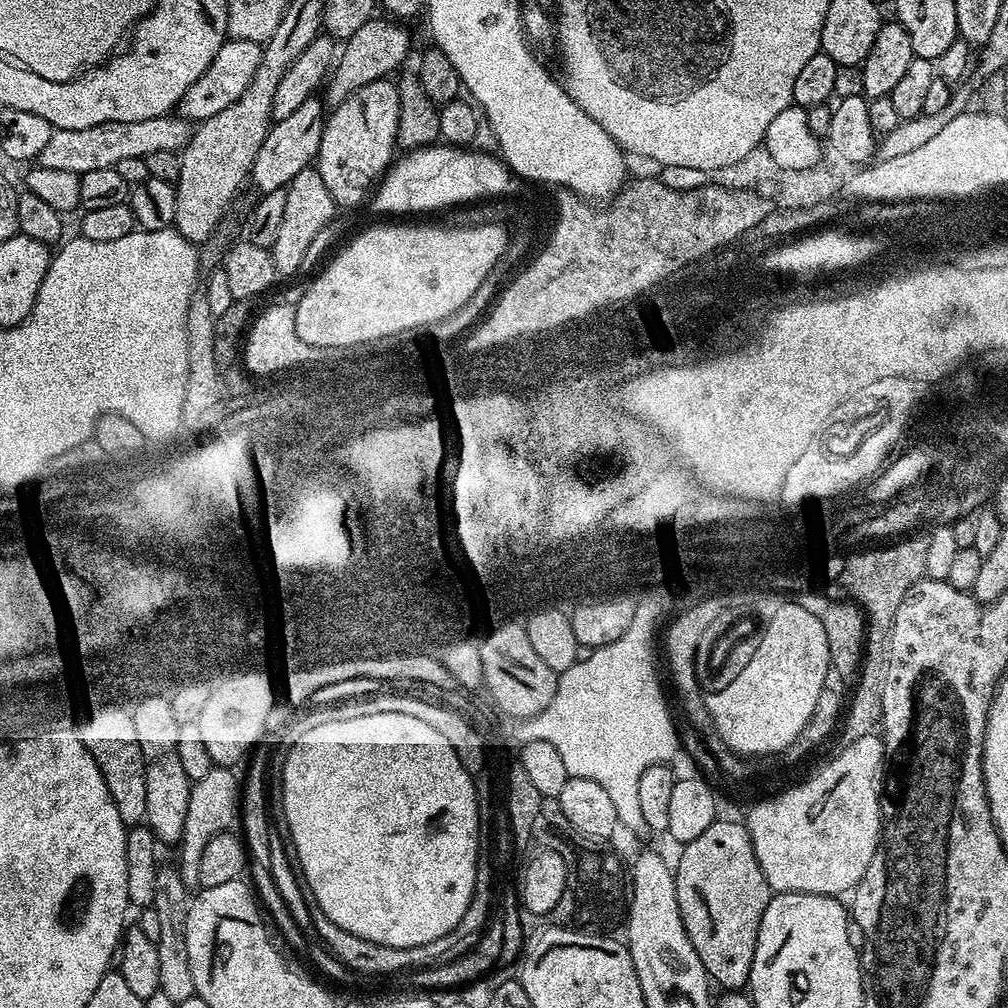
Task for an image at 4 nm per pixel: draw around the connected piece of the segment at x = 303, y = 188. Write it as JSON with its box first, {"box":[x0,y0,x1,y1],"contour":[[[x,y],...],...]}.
{"box":[270,166,338,277],"contour":[[[314,166],[298,170],[286,188],[286,206],[282,223],[278,229],[278,239],[270,249],[272,261],[281,277],[292,276],[308,260],[307,251],[310,242],[317,237],[323,227],[333,223],[332,215],[338,212],[334,198],[330,198],[330,190],[326,190],[326,182],[322,182],[322,174]]]}

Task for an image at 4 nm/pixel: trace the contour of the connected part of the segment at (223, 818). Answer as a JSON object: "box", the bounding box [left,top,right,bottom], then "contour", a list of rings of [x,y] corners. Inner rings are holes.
{"box":[178,766,242,890],"contour":[[[214,766],[206,778],[195,781],[190,790],[190,806],[186,806],[186,826],[182,828],[182,838],[178,845],[180,851],[180,877],[189,890],[200,888],[198,869],[202,850],[210,843],[210,838],[229,831],[238,820],[238,805],[242,800],[242,784],[231,767]]]}

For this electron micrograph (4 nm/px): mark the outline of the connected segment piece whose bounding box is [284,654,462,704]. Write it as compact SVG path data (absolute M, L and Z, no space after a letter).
M402 654L374 659L339 658L334 661L302 666L296 669L300 670L294 671L284 684L284 698L290 704L302 704L326 688L360 679L372 680L374 682L406 682L406 684L425 683L440 686L444 691L462 688L458 678L451 674L450 670L447 670L445 664L439 660L437 655Z

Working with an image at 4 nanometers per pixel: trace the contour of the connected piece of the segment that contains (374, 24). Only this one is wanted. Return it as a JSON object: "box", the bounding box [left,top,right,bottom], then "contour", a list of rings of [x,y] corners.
{"box":[326,18,412,105],"contour":[[[374,18],[361,26],[349,40],[343,41],[338,52],[338,59],[326,81],[326,92],[328,88],[329,105],[341,104],[354,90],[366,86],[375,80],[391,77],[395,68],[404,64],[408,51],[412,48],[412,40],[403,23],[393,22],[391,19]]]}

